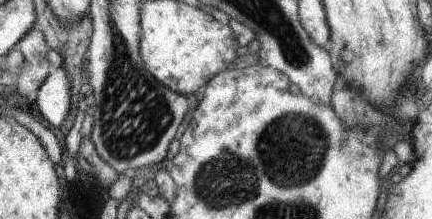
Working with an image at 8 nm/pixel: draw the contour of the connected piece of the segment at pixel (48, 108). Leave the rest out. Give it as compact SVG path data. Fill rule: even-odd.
M63 65L55 73L49 74L39 86L33 103L36 116L42 116L57 133L70 108L70 82L66 74Z

